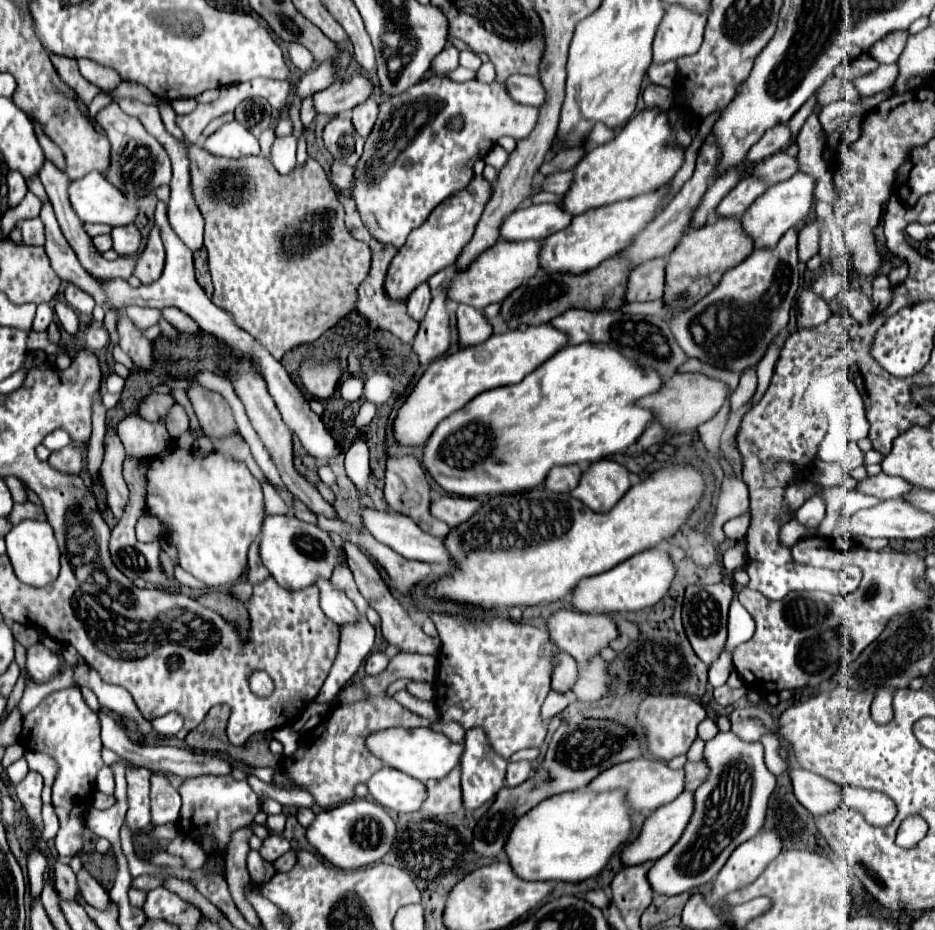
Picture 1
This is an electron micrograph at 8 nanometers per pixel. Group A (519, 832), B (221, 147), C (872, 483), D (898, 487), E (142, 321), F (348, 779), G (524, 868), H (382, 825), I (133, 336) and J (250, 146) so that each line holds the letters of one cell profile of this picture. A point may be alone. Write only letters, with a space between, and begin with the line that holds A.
A G
B J
C D
E
F
H
I

